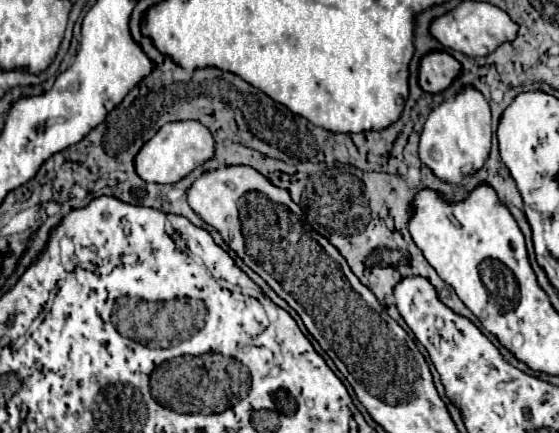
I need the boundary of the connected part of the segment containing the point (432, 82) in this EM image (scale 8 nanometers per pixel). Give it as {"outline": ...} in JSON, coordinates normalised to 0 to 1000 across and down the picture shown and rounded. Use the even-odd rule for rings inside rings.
{"outline":[[[767,118],[750,141],[750,201],[764,215],[785,215],[807,196],[821,169],[821,145],[796,118]]]}

